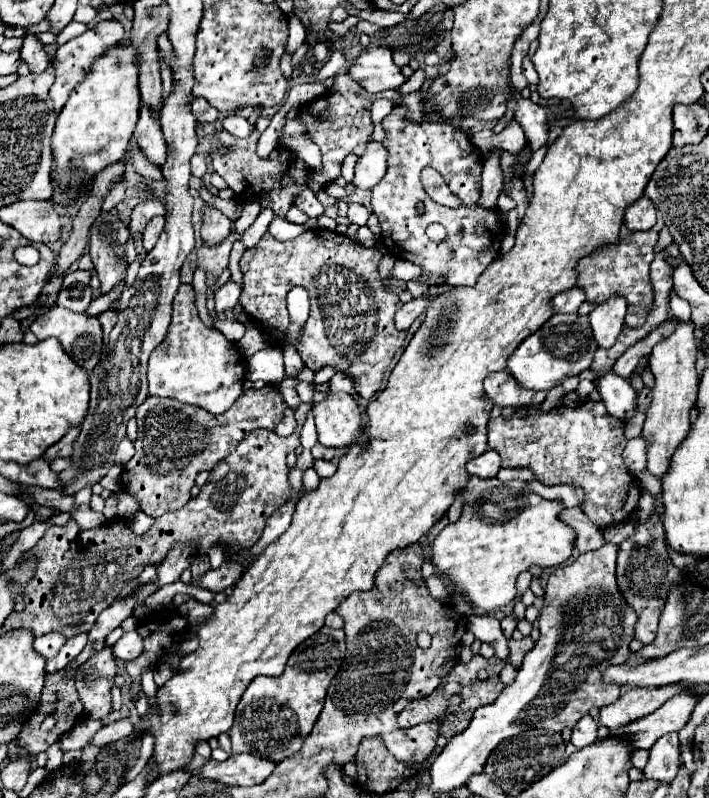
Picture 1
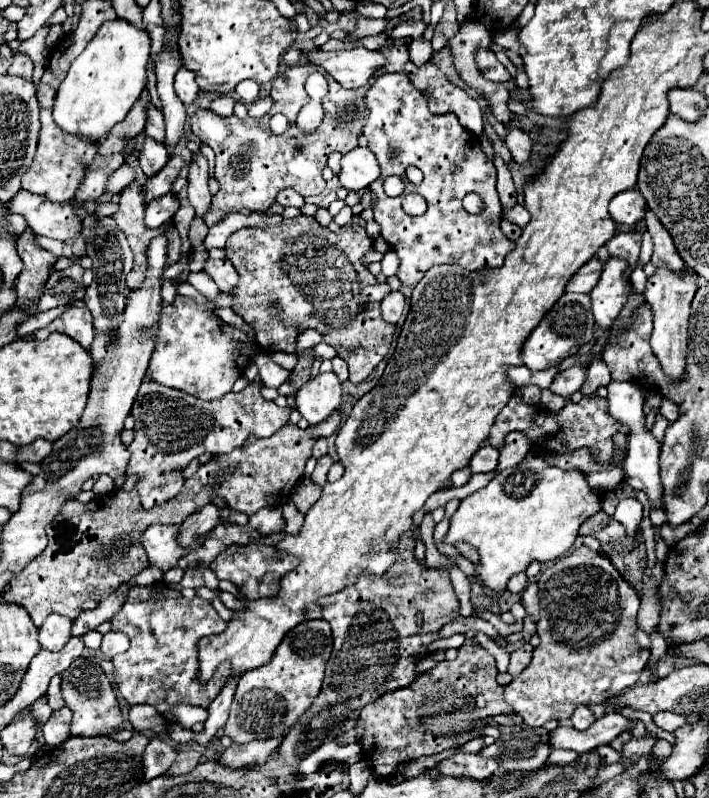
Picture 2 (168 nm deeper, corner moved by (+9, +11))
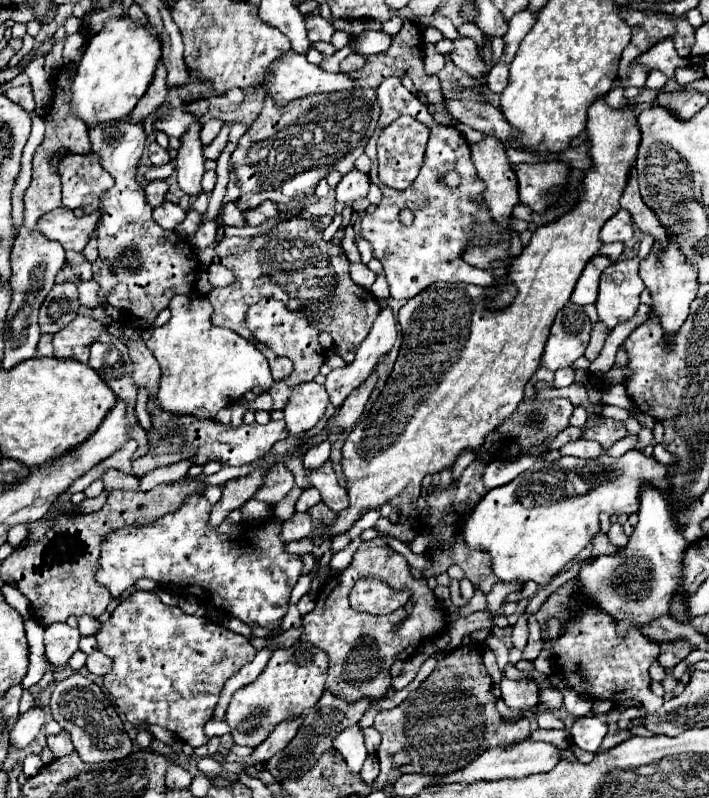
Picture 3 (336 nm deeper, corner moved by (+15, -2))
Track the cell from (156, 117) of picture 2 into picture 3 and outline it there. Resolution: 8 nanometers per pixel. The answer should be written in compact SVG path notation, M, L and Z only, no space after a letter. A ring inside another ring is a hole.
M152 140L152 142L148 144L148 152L150 152L152 164L156 164L156 166L162 166L162 164L168 164L168 162L170 162L168 150L164 150L156 140Z

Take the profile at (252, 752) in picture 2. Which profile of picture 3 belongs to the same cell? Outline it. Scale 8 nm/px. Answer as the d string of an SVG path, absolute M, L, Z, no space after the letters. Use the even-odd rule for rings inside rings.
M294 718L294 720L286 720L286 722L280 722L274 732L268 736L268 740L264 740L264 744L260 744L252 754L250 754L250 762L266 762L270 760L274 754L282 752L288 742L296 736L296 730L300 726L302 718Z

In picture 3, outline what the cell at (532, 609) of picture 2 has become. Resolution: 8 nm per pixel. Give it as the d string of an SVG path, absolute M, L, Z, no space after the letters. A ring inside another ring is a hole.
M534 616L528 618L528 630L530 630L530 636L528 636L528 644L522 652L522 658L532 662L538 656L538 652L544 648L544 642L542 642L542 636L540 636L540 626L538 626Z

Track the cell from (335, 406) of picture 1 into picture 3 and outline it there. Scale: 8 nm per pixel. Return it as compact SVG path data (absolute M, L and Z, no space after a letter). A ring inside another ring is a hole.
M306 382L294 388L284 406L284 420L290 434L302 434L312 430L324 418L328 404L330 400L326 388L316 382Z

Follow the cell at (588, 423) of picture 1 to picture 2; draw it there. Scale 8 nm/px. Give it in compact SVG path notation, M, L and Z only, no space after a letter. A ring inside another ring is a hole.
M514 395L510 399L510 403L500 411L498 421L494 423L488 443L496 449L504 447L504 439L508 433L512 431L522 431L530 437L532 445L536 449L544 449L544 451L554 451L554 453L568 453L574 451L578 447L590 447L592 455L600 461L600 463L610 463L612 459L612 435L620 429L618 419L614 419L608 413L608 401L592 395L592 397L582 397L580 403L568 403L564 409L556 411L556 413L548 413L548 411L534 411L534 407L526 405L518 395Z

